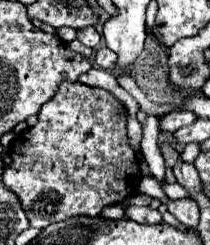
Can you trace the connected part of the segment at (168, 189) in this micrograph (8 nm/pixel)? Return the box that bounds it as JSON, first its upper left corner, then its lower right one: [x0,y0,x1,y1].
[160,182,189,200]

